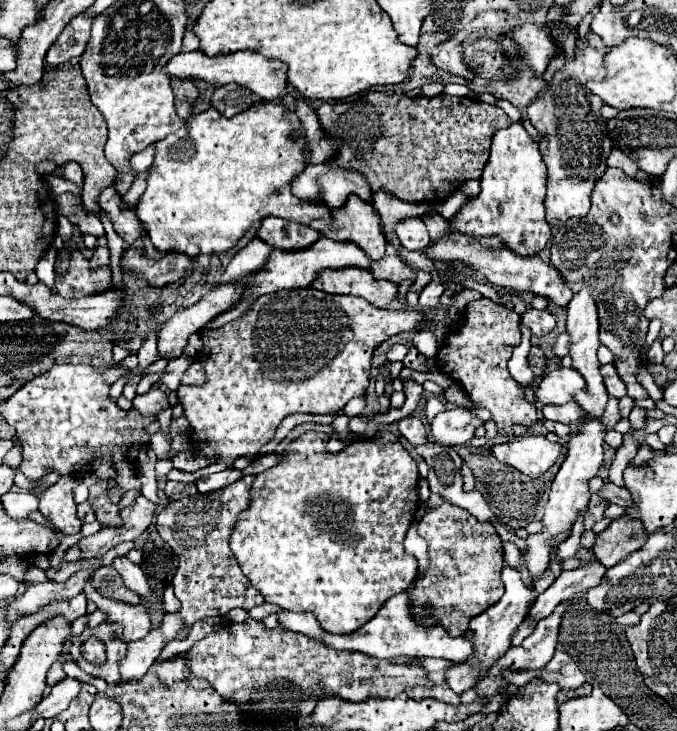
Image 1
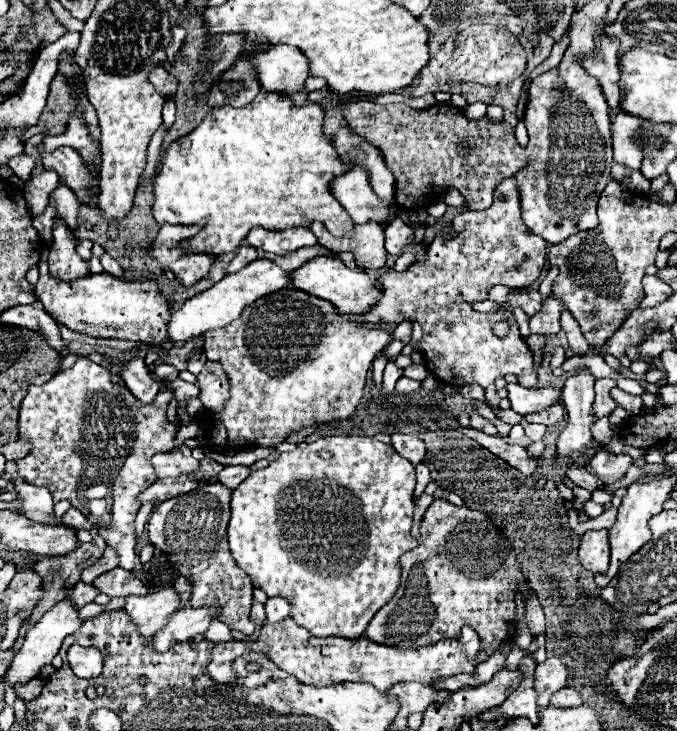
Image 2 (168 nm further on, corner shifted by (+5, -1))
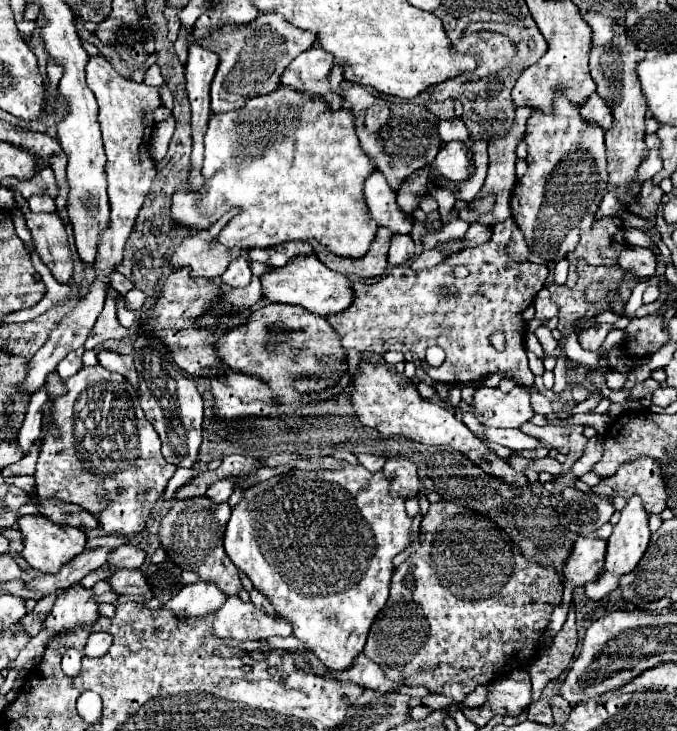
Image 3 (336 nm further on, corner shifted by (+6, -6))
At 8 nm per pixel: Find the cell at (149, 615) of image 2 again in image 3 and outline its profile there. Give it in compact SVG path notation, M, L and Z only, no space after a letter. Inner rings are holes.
M197 581L193 585L185 585L173 599L169 599L163 607L173 611L175 615L187 619L187 617L205 617L211 611L219 609L225 599L225 595L215 583L211 581Z

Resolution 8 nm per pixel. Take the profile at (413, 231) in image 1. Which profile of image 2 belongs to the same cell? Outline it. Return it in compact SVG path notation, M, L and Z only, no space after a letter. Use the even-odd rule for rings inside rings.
M394 218L386 226L386 250L388 254L402 254L402 250L414 242L414 228L402 222L400 218Z

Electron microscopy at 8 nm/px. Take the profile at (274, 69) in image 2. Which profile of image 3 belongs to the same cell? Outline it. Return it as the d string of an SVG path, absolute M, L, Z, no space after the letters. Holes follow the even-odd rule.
M313 47L301 53L281 77L281 85L323 95L337 109L345 107L345 99L329 89L329 73L333 69L333 55L325 49Z

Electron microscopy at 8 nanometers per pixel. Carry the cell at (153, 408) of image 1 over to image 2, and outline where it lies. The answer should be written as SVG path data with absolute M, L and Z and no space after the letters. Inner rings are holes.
M132 358L128 362L124 362L124 370L120 370L120 376L124 378L128 390L142 402L142 404L150 404L154 402L160 386L158 382L154 382L150 378L150 370L144 364L144 358Z

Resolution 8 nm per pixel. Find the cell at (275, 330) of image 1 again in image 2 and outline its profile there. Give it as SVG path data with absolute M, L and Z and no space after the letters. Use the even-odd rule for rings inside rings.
M284 288L284 290L278 290L274 294L268 294L268 296L262 296L260 300L256 300L254 304L246 306L244 312L240 314L238 320L234 320L232 324L224 326L224 328L218 328L218 330L210 330L204 334L204 346L202 346L202 352L206 354L208 360L218 360L228 376L228 382L230 382L230 398L226 400L222 412L210 412L210 422L212 426L220 426L224 424L226 428L226 444L228 444L228 450L234 448L234 450L248 450L248 448L256 448L256 446L276 446L280 442L284 442L284 438L310 424L310 422L332 422L332 420L344 420L348 416L354 414L356 406L360 404L362 400L362 392L364 392L364 386L366 386L366 374L372 366L372 362L384 352L384 348L390 344L392 340L392 334L386 330L386 328L380 328L380 326L370 326L366 322L354 322L350 320L346 314L340 314L336 310L334 304L330 304L328 300L322 300L322 298L316 298L308 292L302 292L302 290L296 290L296 288Z

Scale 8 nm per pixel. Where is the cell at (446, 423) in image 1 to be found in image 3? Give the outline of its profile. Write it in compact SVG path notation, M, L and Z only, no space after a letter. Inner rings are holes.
M485 429L485 437L487 437L487 445L489 443L499 443L509 447L515 453L521 453L523 449L535 449L539 447L539 439L521 433L519 429Z

